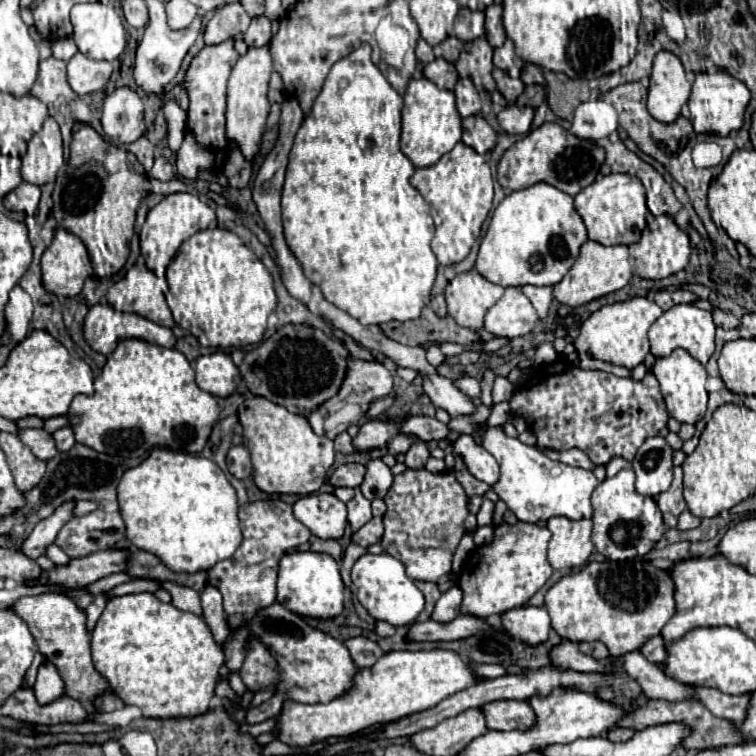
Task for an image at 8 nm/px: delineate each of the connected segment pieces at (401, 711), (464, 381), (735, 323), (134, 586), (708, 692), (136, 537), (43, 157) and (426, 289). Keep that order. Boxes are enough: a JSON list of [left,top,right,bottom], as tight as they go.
[[277,650,479,746],[453,376,479,398],[713,308,739,330],[105,580,159,598],[695,686,751,722],[117,448,241,570],[21,118,66,186],[283,44,437,324]]

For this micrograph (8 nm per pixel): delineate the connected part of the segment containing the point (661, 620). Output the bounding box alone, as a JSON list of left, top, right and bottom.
[545,560,675,656]

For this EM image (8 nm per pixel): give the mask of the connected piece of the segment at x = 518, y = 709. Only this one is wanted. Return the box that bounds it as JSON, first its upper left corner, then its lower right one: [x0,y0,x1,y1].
[481,700,537,730]

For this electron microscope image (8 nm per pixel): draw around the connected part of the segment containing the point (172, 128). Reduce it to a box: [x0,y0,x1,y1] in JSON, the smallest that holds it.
[163,100,187,152]

